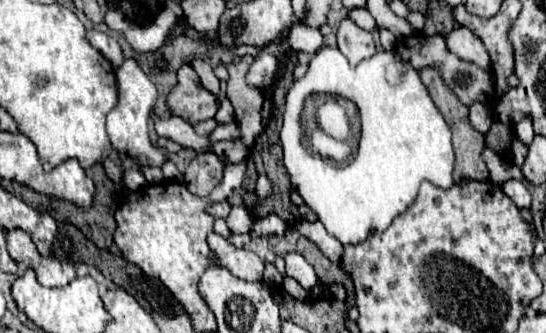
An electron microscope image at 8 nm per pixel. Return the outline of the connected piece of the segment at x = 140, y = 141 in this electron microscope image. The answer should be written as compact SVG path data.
M125 58L123 64L115 70L117 88L119 88L119 104L107 116L107 134L113 142L113 148L119 152L127 152L139 166L163 166L167 162L161 148L151 146L147 136L147 120L157 100L157 92L151 92L151 80L141 70L139 62L133 58Z

